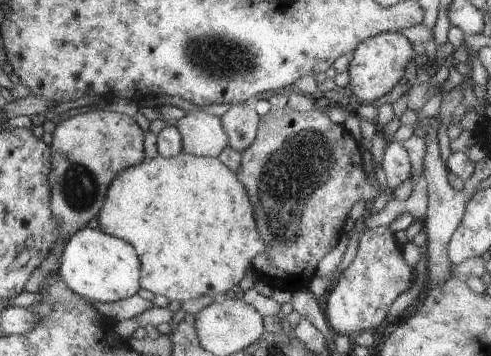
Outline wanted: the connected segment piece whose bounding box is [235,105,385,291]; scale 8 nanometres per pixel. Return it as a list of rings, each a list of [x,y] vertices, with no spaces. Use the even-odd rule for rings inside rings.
[[[288,105],[281,109],[272,106],[260,117],[254,142],[241,152],[241,164],[235,173],[248,193],[265,244],[264,252],[252,259],[252,270],[265,284],[288,291],[306,286],[315,275],[318,262],[338,244],[352,206],[360,200],[373,203],[384,191],[366,175],[362,155],[363,150],[350,131],[332,122],[322,109],[298,112]]]

